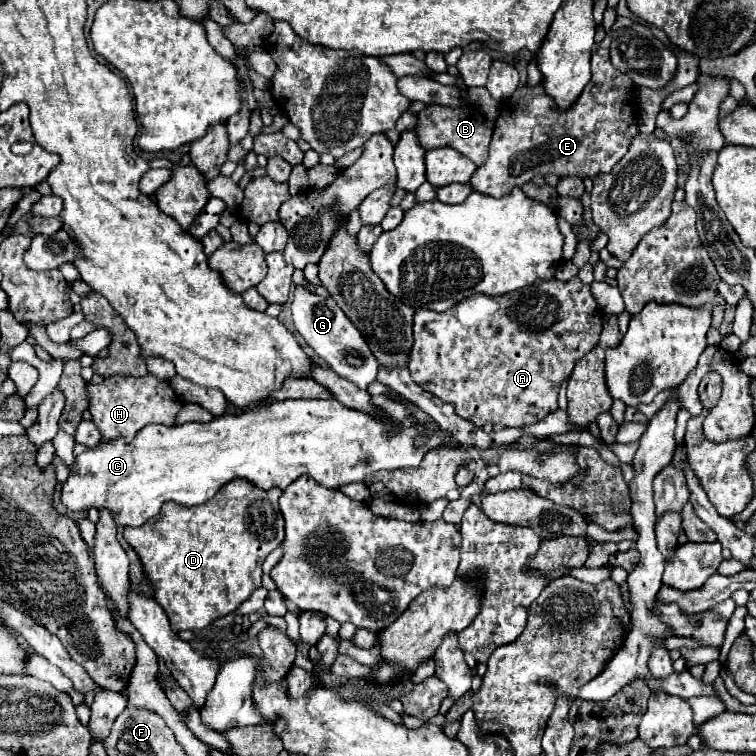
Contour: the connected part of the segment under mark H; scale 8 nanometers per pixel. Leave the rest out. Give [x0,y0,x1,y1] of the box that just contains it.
[88,374,184,444]

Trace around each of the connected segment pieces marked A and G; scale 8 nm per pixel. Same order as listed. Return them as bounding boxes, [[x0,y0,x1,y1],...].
[[408,278,602,428],[292,286,378,388]]

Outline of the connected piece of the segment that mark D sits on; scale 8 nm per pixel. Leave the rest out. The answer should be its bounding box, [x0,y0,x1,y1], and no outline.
[124,480,284,632]

